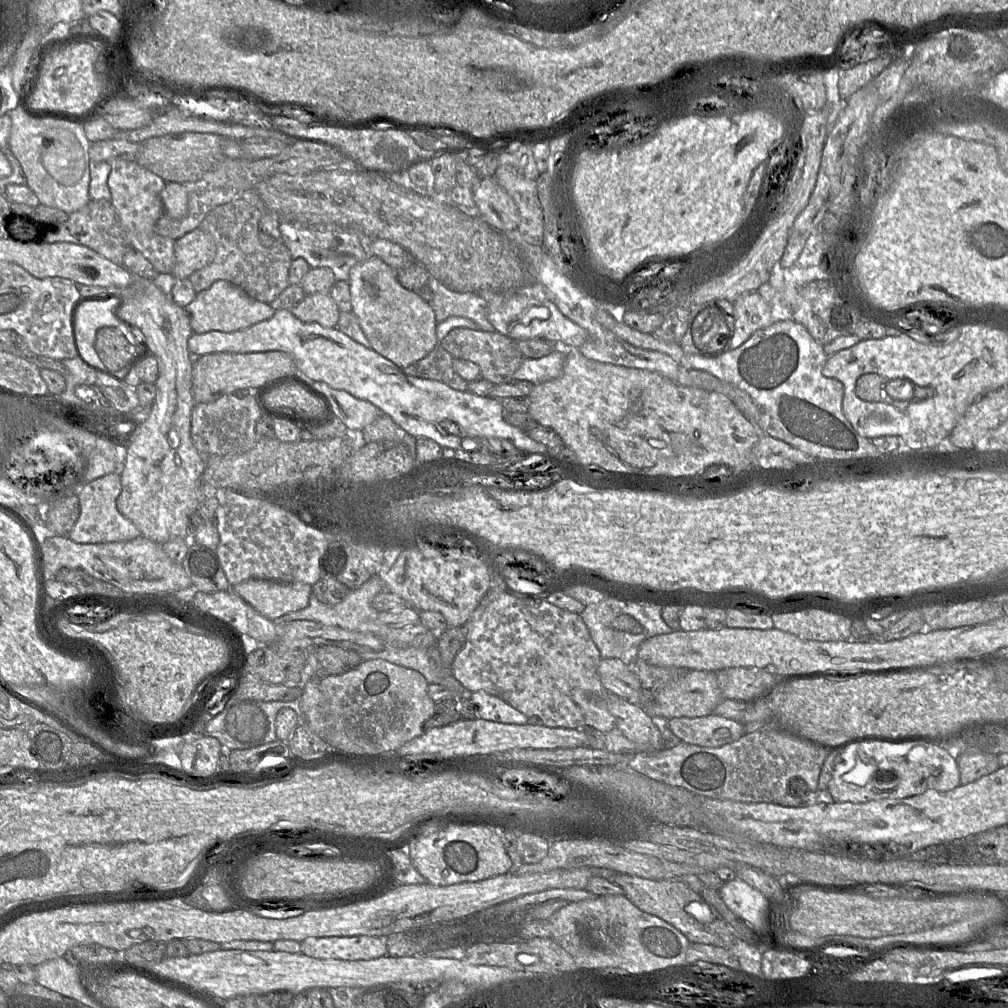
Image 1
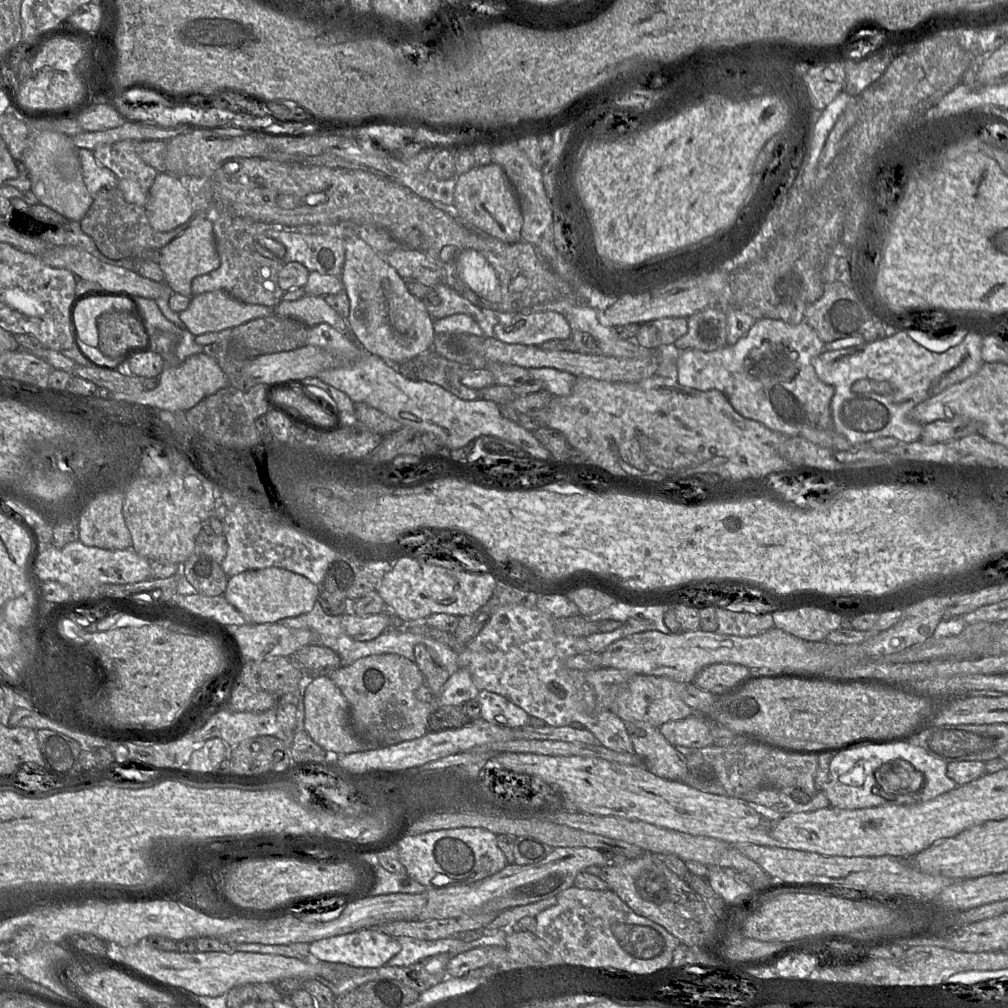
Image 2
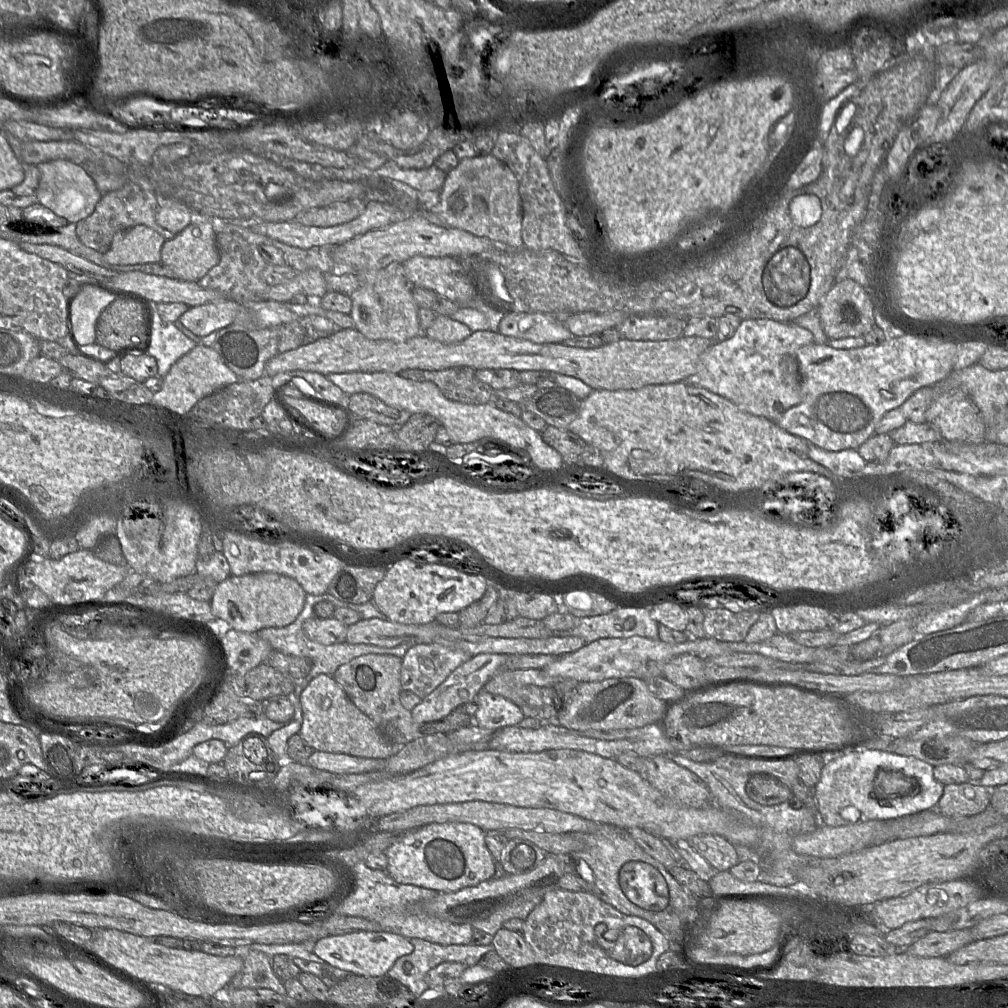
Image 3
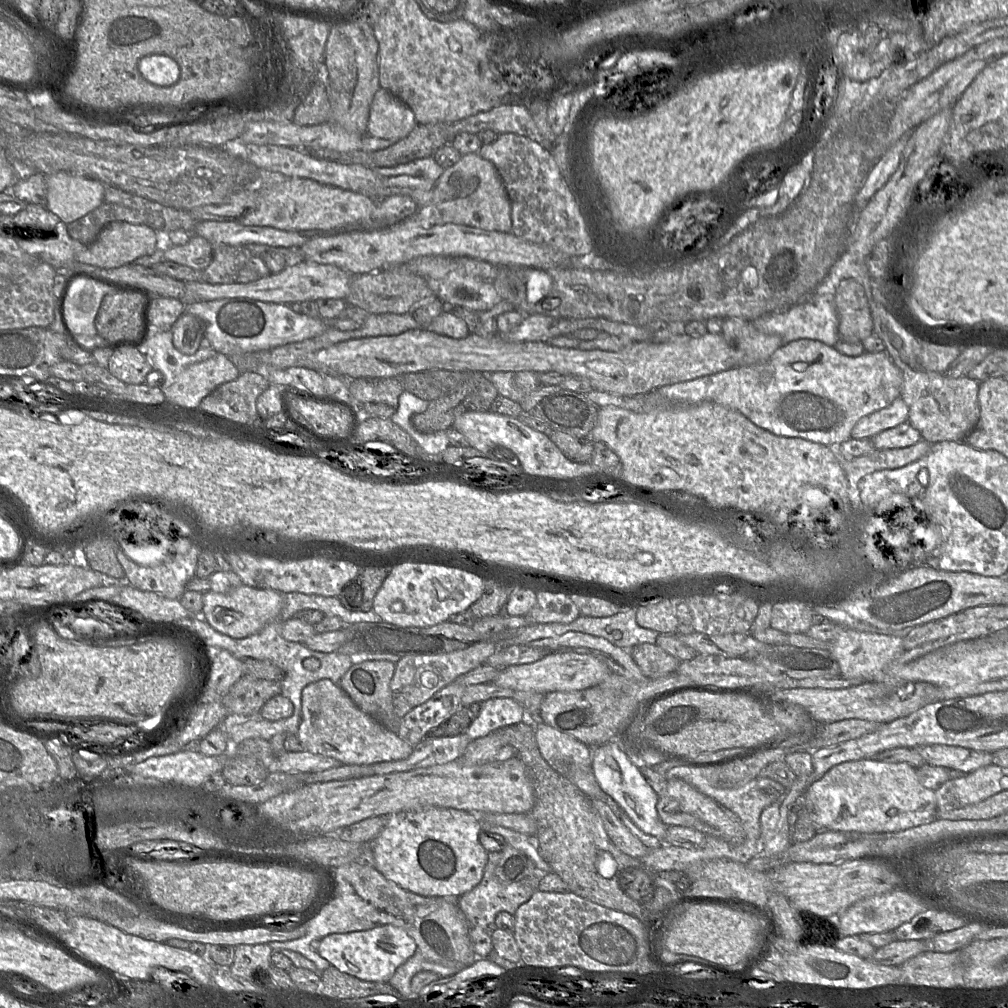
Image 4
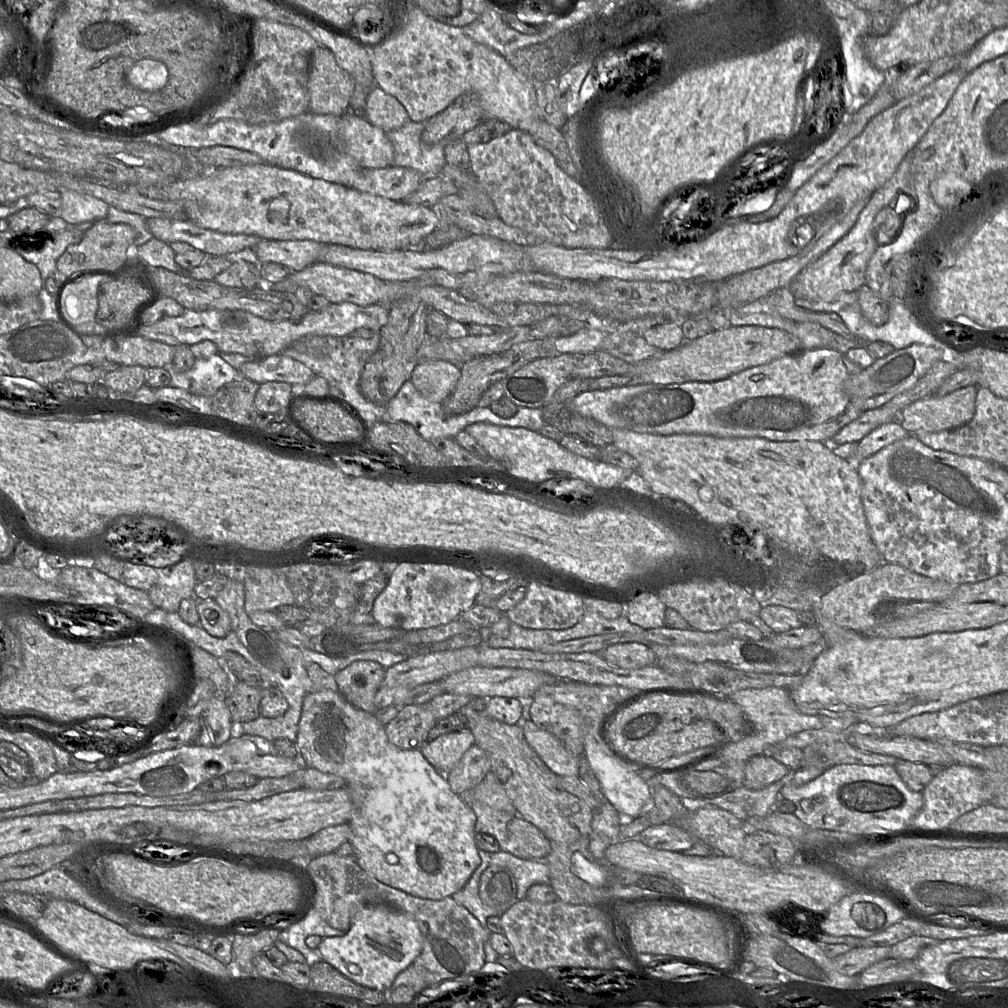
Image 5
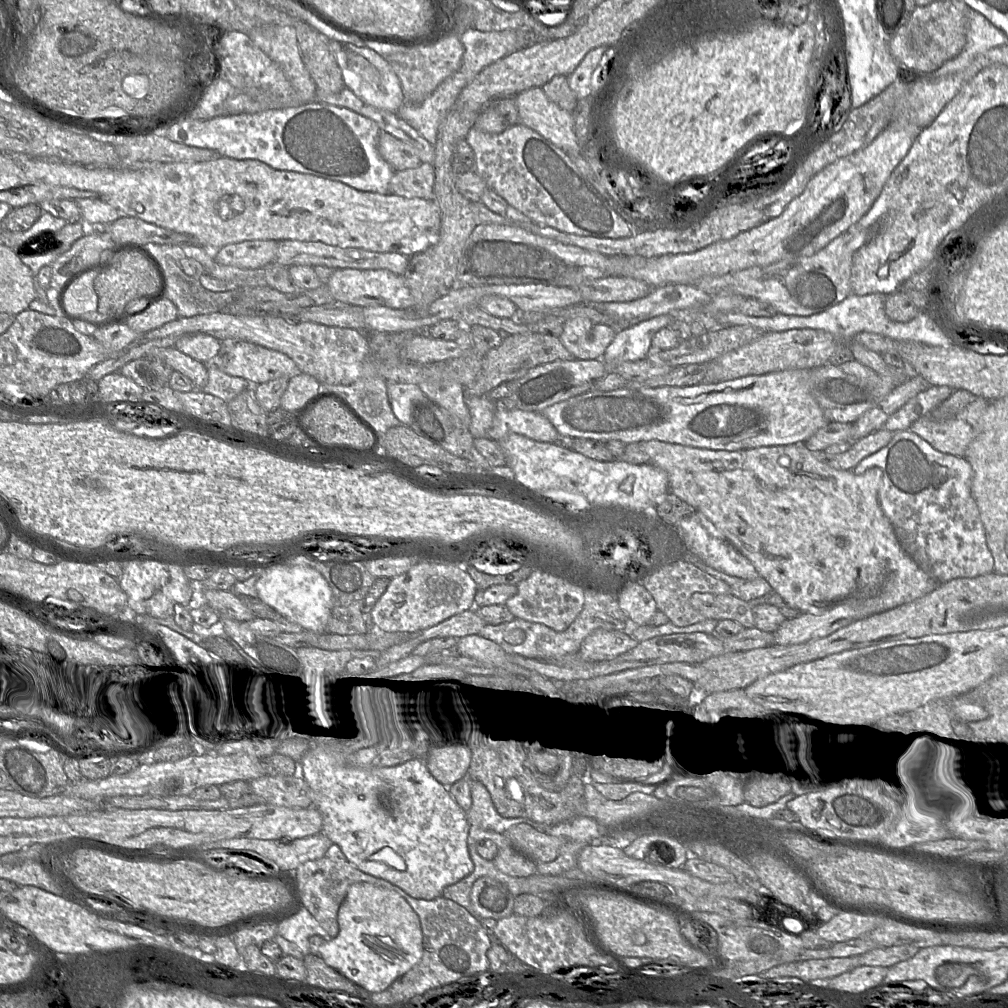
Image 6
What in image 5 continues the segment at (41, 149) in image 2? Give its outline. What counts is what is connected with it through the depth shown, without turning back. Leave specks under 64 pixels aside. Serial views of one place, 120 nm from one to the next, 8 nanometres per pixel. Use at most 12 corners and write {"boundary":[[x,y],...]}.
{"boundary":[[61,190],[60,217],[69,225],[104,220],[109,205]]}

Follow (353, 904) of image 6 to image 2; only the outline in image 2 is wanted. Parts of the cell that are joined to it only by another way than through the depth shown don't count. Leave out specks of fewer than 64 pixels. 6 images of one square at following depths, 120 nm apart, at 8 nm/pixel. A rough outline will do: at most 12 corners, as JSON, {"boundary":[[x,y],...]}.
{"boundary":[[377,929],[309,944],[319,960],[377,968],[401,950]]}

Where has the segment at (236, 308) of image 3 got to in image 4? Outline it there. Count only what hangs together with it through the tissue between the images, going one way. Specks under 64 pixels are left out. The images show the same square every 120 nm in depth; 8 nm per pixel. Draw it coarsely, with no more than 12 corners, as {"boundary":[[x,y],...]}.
{"boundary":[[183,313],[171,331],[174,347],[193,355],[205,323]]}

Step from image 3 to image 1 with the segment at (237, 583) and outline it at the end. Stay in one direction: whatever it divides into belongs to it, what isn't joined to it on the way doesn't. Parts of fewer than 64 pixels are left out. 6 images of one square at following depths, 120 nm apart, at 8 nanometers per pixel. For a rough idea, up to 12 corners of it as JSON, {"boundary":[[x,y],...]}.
{"boundary":[[249,579],[231,588],[272,621],[307,607],[312,586]]}

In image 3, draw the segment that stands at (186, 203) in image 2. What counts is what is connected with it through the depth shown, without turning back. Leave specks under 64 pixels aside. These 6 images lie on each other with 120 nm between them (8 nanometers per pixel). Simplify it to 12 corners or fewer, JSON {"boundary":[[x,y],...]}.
{"boundary":[[157,196],[155,220],[178,234],[191,211],[176,199]]}

